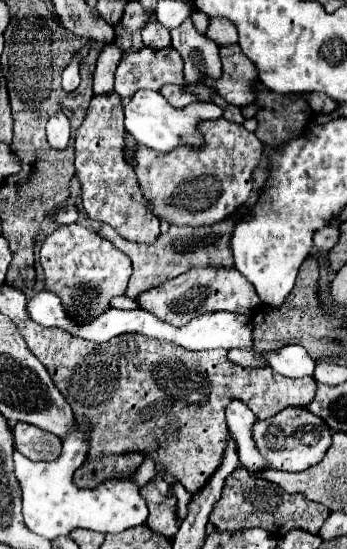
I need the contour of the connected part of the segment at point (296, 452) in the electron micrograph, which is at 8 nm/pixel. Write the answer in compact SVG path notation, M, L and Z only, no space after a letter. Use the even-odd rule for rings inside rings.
M285 408L275 418L257 420L251 436L255 438L255 446L259 454L263 454L265 462L273 470L289 470L289 472L301 472L313 464L317 464L323 454L327 452L331 444L331 432L329 426L315 414L311 414L307 408Z

